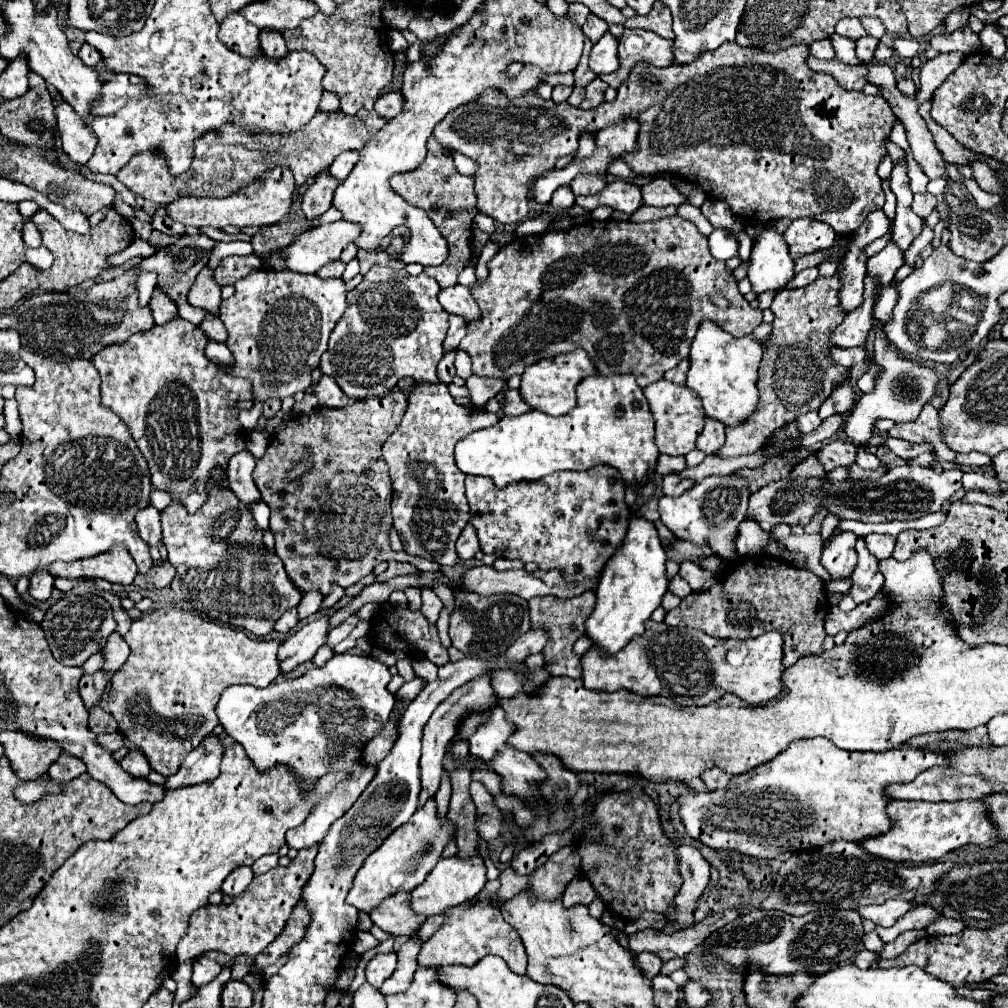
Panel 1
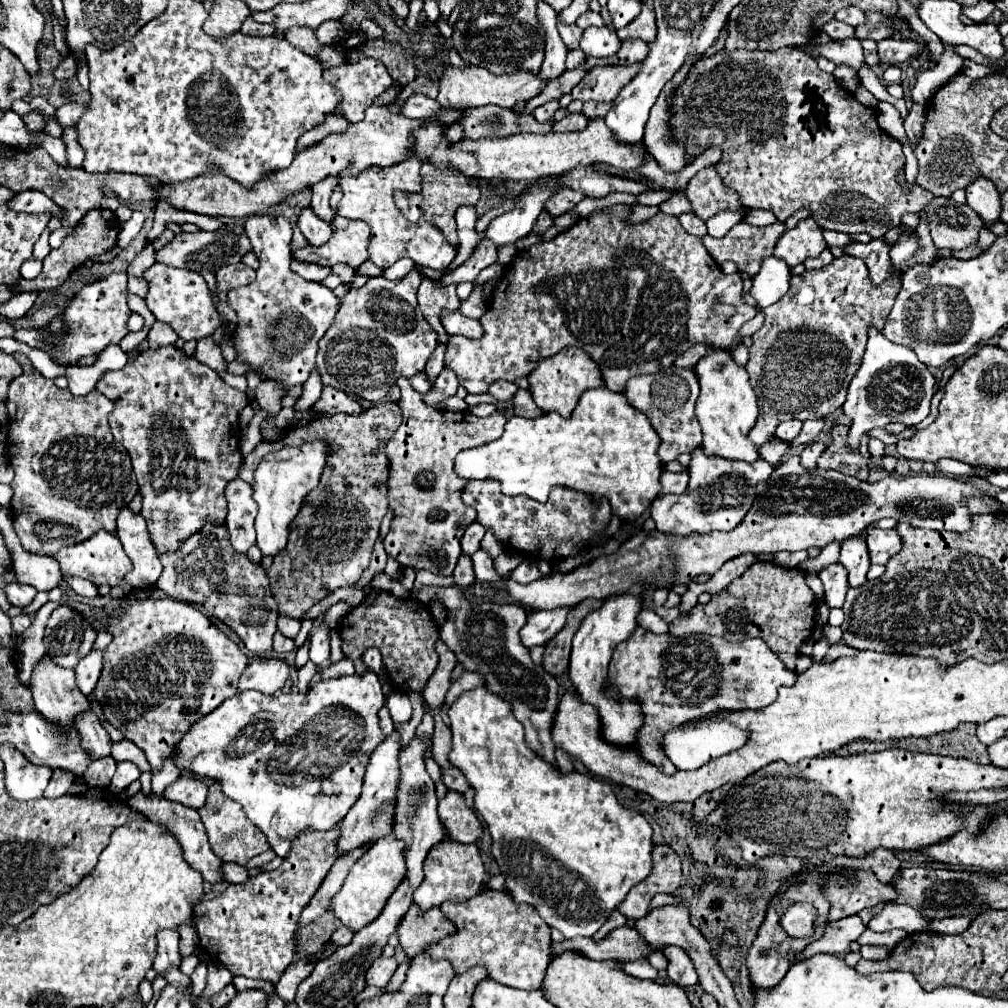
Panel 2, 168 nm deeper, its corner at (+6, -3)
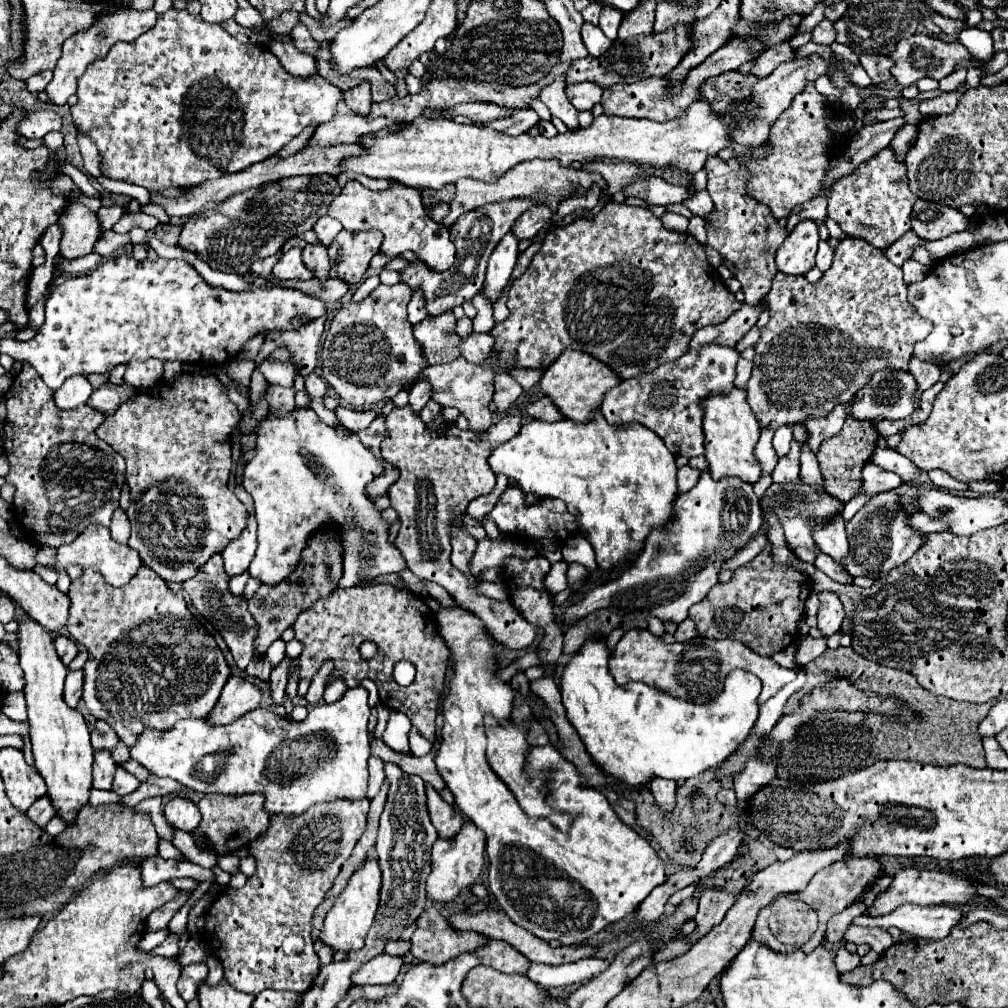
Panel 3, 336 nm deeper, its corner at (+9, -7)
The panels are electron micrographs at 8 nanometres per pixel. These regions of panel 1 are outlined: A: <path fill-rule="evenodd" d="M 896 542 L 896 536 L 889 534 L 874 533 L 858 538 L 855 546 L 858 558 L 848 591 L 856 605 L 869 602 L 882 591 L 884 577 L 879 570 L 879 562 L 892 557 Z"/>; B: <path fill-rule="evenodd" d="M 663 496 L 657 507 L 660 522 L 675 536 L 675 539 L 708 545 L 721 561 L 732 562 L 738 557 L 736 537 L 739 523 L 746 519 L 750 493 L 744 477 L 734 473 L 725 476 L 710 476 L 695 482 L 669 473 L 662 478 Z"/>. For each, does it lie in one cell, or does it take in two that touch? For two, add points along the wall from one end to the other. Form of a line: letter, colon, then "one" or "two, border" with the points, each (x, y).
A: two, border (864, 538), (866, 548), (879, 561)
B: two, border (696, 483), (680, 495), (663, 495)

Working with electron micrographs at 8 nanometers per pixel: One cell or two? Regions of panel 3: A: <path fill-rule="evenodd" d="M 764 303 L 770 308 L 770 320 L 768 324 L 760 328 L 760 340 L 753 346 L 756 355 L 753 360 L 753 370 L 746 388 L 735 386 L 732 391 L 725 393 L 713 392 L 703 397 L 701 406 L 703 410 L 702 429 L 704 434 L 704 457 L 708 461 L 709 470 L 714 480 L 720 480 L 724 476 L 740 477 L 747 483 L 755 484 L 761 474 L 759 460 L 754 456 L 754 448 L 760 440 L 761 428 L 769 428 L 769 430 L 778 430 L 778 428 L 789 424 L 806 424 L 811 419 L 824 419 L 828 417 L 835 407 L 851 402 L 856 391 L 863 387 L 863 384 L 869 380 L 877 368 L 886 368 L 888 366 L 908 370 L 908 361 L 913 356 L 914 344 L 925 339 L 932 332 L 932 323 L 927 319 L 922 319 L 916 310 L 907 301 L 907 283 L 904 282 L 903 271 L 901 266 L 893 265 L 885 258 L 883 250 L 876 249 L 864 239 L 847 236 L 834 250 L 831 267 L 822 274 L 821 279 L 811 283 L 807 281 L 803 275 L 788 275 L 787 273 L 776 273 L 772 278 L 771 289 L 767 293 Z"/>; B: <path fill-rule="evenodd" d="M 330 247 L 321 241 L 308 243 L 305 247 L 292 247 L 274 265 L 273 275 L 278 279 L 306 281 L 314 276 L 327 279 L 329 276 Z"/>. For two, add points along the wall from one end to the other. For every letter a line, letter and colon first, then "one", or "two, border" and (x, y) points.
A: two, border (745, 388), (747, 403), (761, 427)
B: two, border (303, 248), (301, 250), (301, 258), (315, 275)

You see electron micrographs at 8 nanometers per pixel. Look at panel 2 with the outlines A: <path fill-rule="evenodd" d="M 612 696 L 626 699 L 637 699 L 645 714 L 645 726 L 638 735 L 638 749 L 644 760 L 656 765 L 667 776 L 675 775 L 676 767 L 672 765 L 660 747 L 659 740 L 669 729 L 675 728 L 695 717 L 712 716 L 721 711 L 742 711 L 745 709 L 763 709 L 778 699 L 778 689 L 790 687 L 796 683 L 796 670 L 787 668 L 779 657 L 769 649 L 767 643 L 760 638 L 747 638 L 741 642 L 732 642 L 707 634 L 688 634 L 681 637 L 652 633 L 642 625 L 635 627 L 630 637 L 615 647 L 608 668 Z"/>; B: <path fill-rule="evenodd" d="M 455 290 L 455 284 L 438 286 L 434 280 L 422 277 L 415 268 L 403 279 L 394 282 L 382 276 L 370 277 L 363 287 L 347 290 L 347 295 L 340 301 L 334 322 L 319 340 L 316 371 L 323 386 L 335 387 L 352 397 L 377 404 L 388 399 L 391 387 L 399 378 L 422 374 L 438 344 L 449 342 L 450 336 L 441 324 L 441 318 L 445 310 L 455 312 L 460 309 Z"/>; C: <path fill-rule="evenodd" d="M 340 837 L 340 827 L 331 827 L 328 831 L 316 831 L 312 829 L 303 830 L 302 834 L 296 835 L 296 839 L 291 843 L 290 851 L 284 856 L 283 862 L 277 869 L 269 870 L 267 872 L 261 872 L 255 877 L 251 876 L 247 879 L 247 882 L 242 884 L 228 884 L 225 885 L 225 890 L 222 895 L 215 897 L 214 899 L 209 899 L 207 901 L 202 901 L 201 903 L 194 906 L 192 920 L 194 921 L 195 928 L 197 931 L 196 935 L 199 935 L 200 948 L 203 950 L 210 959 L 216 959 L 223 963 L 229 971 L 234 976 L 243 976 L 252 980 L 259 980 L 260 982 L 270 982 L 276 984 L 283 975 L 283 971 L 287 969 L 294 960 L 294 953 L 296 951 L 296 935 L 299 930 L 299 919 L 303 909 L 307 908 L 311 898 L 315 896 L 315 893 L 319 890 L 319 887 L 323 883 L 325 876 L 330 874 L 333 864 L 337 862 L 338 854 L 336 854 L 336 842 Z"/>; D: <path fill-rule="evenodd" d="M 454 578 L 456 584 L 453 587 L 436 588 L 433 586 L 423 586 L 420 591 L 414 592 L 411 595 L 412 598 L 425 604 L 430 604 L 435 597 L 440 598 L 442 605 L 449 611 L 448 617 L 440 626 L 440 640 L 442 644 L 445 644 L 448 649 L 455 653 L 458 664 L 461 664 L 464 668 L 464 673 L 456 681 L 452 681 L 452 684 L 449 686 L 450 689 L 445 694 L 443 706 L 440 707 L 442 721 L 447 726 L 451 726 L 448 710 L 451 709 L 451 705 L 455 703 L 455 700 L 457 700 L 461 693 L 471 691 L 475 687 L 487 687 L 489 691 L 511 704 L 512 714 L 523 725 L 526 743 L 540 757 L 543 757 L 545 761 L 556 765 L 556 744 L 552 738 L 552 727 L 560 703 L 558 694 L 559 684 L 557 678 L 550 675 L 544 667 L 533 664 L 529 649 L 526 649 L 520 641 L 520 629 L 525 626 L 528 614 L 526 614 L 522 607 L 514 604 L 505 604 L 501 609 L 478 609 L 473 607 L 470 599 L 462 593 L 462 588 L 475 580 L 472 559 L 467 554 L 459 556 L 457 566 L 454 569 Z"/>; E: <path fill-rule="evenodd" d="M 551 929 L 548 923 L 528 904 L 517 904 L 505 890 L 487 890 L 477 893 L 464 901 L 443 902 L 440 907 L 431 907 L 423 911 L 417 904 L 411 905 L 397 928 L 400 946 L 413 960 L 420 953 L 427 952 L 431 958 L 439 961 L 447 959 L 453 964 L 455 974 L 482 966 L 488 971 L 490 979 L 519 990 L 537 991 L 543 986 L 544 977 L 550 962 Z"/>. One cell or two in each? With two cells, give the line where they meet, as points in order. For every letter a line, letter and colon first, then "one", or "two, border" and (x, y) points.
A: one
B: two, border (422, 277), (416, 292), (417, 303), (422, 316), (436, 335), (438, 343)
C: one
D: two, border (464, 670), (477, 670), (484, 677), (484, 685)
E: two, border (440, 907), (440, 910), (453, 924), (455, 931), (440, 941), (431, 944), (426, 951)

